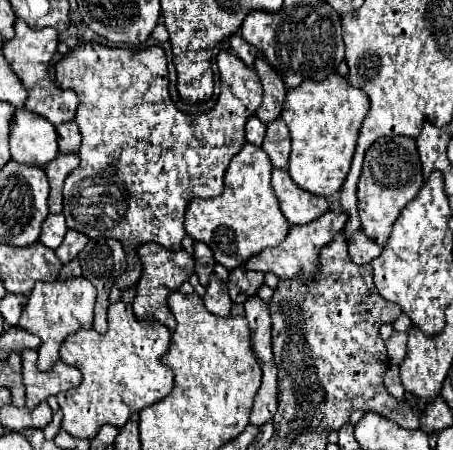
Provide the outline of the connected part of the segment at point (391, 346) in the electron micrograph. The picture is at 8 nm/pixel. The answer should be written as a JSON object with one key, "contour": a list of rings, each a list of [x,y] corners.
{"contour":[[[394,331],[390,339],[386,339],[386,351],[388,351],[388,357],[390,357],[390,361],[394,365],[398,365],[404,359],[406,339],[408,339],[408,335],[406,333],[398,333],[398,331]]]}

